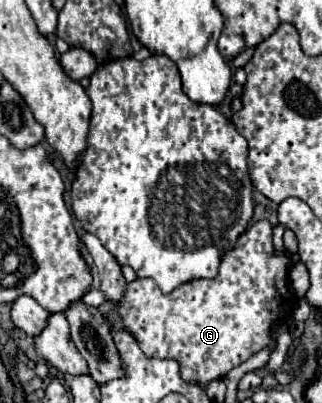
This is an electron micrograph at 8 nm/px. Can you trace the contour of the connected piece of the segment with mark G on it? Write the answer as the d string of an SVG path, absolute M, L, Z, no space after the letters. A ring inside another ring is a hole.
M261 220L261 222L251 224L249 230L247 230L245 234L241 234L241 238L237 240L235 248L229 250L229 252L223 256L221 266L219 266L219 274L217 274L213 280L193 280L193 282L187 282L187 284L175 288L171 294L161 294L161 290L157 288L157 284L155 284L151 278L137 278L135 282L127 284L127 292L125 292L123 300L119 302L119 316L123 318L123 322L125 322L125 326L129 328L129 332L137 338L141 350L143 350L147 356L151 356L151 358L173 358L173 360L177 360L177 362L181 364L181 376L183 376L187 382L207 384L207 382L211 382L211 380L215 380L215 378L225 376L231 368L239 366L239 364L245 362L251 354L259 352L263 346L267 346L269 342L273 342L273 340L275 340L275 330L269 330L269 328L271 328L271 326L277 326L281 320L289 318L289 314L291 314L291 312L295 310L295 306L297 306L297 298L291 294L289 276L287 276L289 266L291 266L291 258L289 258L289 254L285 254L285 256L275 256L275 254L273 254L273 238L271 238L271 236L273 236L273 230L271 230L271 224L269 224L267 220Z

